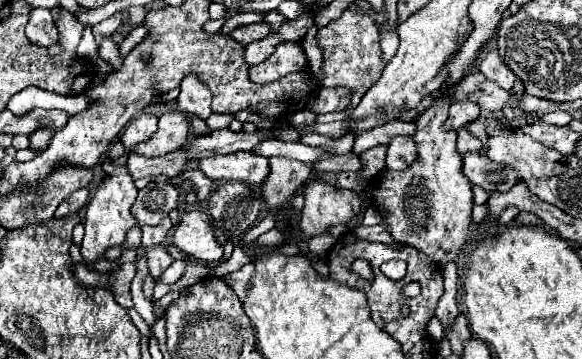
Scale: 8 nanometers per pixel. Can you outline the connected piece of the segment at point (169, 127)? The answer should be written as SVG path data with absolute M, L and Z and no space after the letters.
M167 112L161 116L159 120L159 130L155 132L155 136L149 142L143 142L137 146L137 154L153 158L153 156L165 156L169 152L179 150L189 136L189 118L179 112Z

